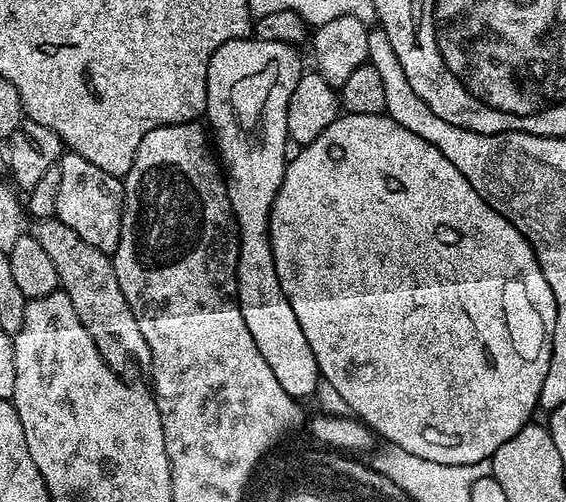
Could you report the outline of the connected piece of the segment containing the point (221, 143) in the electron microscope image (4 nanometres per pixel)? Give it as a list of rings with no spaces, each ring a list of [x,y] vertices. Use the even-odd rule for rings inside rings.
[[[244,38],[222,44],[213,54],[213,58],[209,58],[205,120],[209,125],[210,135],[221,161],[221,171],[227,182],[229,202],[235,215],[235,227],[239,229],[235,291],[241,318],[245,318],[245,326],[249,326],[249,334],[253,334],[257,350],[261,350],[266,364],[277,377],[277,382],[281,382],[281,387],[285,389],[285,394],[296,398],[311,398],[314,397],[315,387],[321,379],[317,358],[313,358],[313,350],[309,350],[309,342],[305,342],[305,334],[297,323],[297,314],[293,314],[293,306],[289,306],[289,298],[285,298],[285,290],[281,290],[281,282],[277,282],[277,266],[273,266],[271,249],[271,211],[288,166],[284,158],[284,147],[288,138],[289,98],[305,71],[302,58],[295,52],[298,51],[284,40]]]

